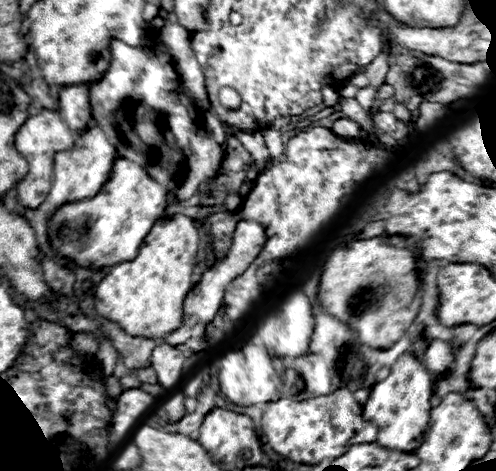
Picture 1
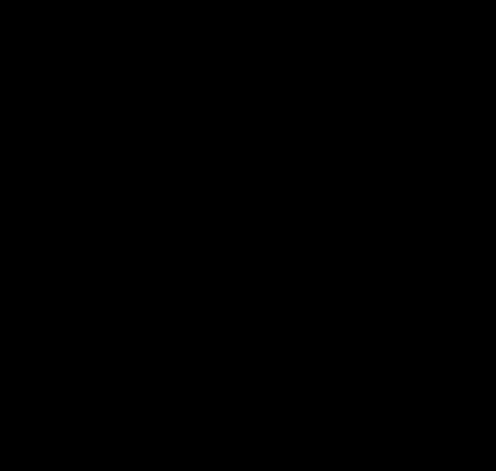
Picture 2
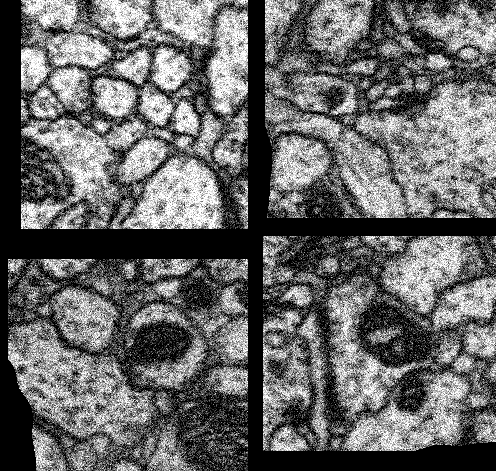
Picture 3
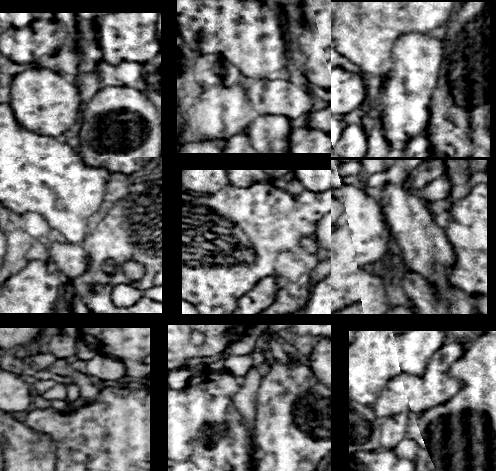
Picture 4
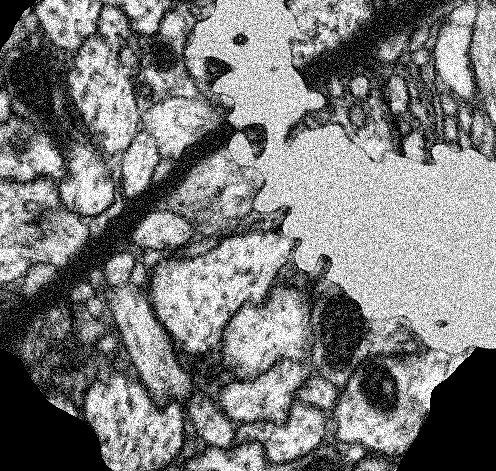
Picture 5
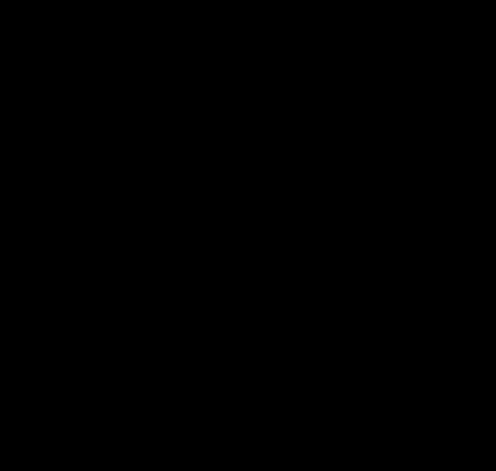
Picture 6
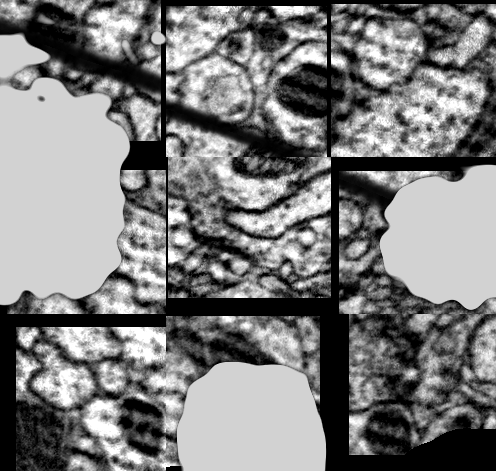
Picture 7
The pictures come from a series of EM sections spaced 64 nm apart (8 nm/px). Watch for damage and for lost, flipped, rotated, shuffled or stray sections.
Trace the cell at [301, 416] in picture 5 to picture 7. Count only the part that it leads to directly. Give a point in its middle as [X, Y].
[64, 385]

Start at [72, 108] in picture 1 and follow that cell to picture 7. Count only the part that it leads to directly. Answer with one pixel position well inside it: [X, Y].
[111, 378]

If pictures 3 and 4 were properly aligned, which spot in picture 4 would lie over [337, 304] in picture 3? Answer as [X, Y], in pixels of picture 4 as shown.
[270, 379]

